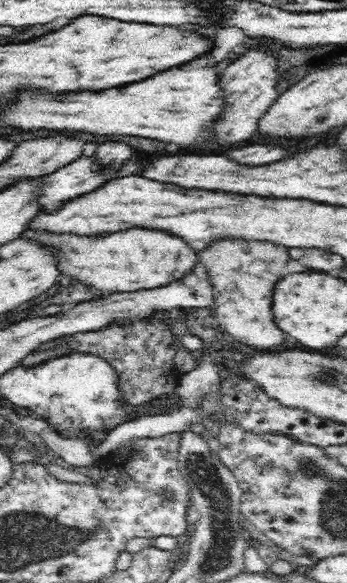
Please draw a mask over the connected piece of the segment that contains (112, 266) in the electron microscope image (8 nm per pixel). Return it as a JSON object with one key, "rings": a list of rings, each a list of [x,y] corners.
{"rings":[[[28,226],[19,233],[18,239],[40,245],[44,250],[54,251],[56,269],[60,275],[76,279],[80,285],[86,285],[90,289],[102,291],[102,295],[162,287],[184,275],[194,265],[194,253],[190,251],[190,247],[186,247],[186,243],[182,243],[182,239],[148,229],[130,229],[124,233],[98,237]]]}

